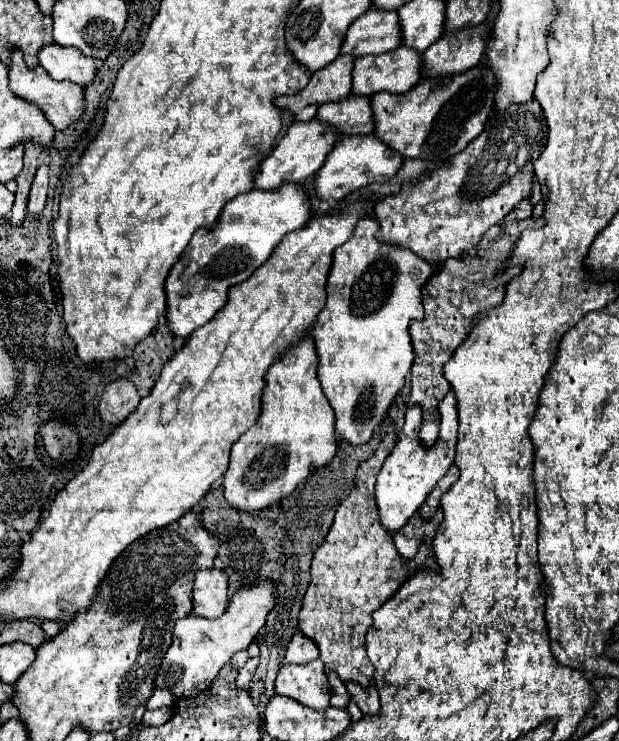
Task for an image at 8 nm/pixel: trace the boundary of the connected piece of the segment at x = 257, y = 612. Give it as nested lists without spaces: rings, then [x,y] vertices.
[[[260,579],[254,587],[238,589],[222,617],[204,619],[188,615],[174,623],[172,645],[168,647],[160,673],[156,677],[156,687],[170,689],[176,697],[196,697],[214,681],[218,671],[232,659],[234,653],[248,649],[258,631],[264,627],[268,613],[276,607],[278,589],[270,579]]]

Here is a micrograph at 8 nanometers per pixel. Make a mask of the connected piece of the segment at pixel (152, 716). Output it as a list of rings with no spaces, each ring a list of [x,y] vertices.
[[[160,707],[154,711],[144,711],[142,715],[142,725],[164,725],[172,717],[170,707]]]

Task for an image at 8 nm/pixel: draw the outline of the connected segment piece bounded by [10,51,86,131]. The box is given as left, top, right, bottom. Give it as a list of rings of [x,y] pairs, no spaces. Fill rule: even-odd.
[[[12,51],[12,63],[10,63],[10,89],[30,101],[30,103],[36,103],[48,117],[48,121],[56,127],[56,131],[64,131],[68,129],[74,121],[78,121],[84,111],[86,111],[86,101],[84,101],[84,89],[72,81],[56,81],[52,79],[42,67],[36,67],[34,71],[32,69],[26,69],[26,63],[24,59],[20,57],[20,51]]]

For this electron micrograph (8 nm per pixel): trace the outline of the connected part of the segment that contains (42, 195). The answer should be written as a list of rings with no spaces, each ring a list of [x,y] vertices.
[[[40,165],[30,189],[30,199],[28,199],[28,211],[32,215],[38,215],[44,209],[46,203],[46,193],[48,193],[48,165]]]

